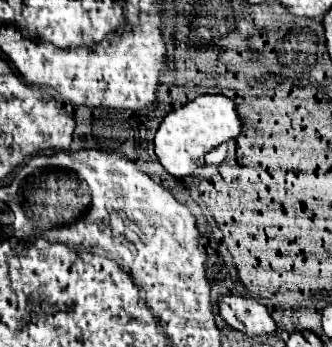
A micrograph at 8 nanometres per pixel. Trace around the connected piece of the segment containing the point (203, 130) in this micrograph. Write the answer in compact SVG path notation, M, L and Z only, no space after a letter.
M200 95L194 101L186 103L184 107L172 111L164 117L160 123L154 145L158 161L164 165L164 169L174 177L186 177L196 171L204 163L204 155L218 147L220 143L226 143L230 139L236 139L244 131L244 119L234 107L234 101L226 95Z

